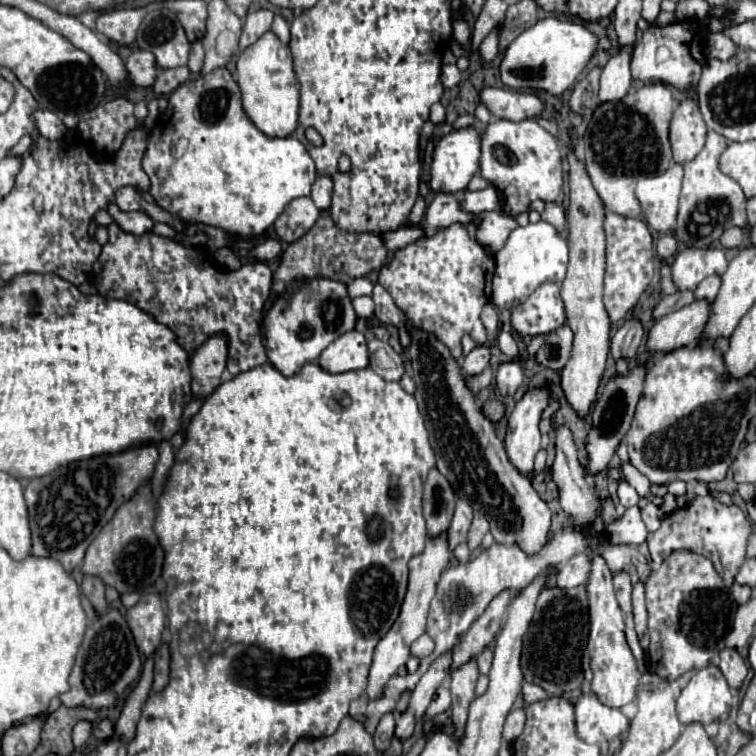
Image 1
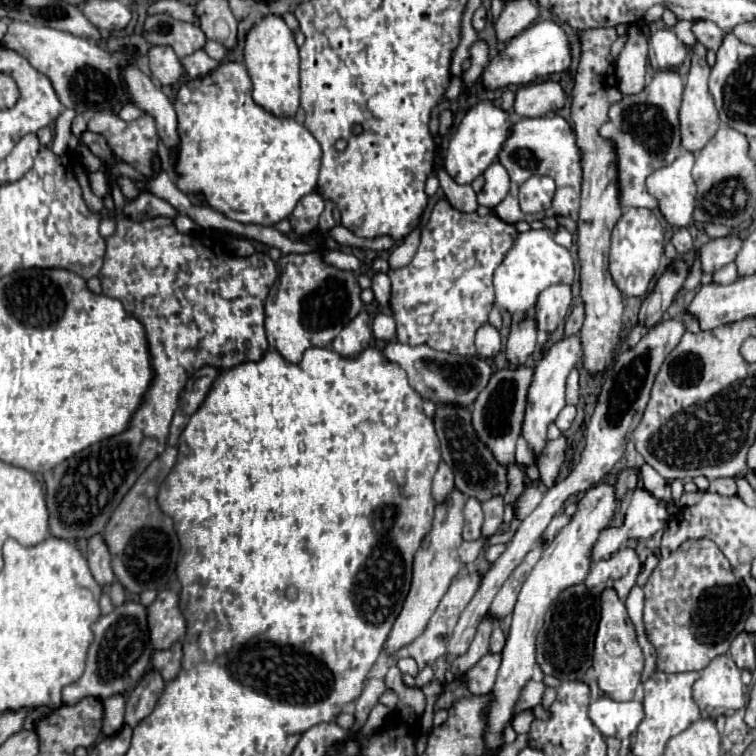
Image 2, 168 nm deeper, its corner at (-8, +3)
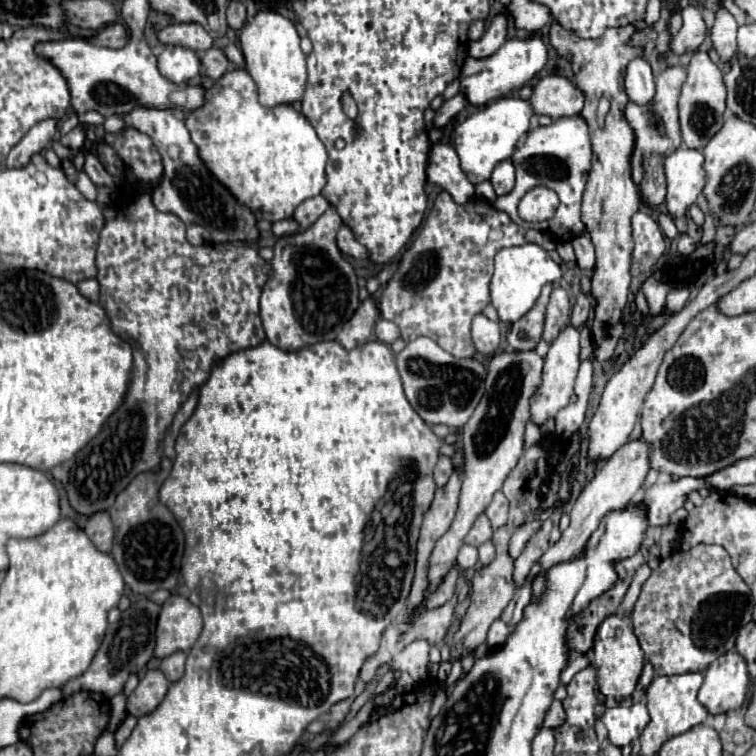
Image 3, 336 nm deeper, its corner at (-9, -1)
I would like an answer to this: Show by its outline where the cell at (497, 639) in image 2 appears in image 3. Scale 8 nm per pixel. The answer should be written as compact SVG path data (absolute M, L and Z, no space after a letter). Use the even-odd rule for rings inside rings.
M497 619L497 621L491 625L491 629L489 629L487 647L489 647L489 649L501 647L501 645L507 641L507 635L509 635L509 627L507 627L501 619Z

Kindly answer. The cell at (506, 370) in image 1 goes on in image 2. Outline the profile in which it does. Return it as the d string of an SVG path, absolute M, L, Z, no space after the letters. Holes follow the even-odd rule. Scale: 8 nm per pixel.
M528 313L520 321L512 323L508 341L506 341L506 357L510 365L520 367L528 361L528 357L536 351L536 321Z

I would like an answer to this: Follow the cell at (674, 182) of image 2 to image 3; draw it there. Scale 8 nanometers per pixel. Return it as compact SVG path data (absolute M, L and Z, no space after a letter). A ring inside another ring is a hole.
M679 147L665 161L667 211L673 219L683 217L703 189L703 155L697 149Z

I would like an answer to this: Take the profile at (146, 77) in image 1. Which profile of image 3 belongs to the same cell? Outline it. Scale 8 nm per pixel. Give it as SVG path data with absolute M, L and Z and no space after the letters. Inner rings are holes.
M173 45L161 51L161 55L157 57L157 63L159 63L159 73L177 85L187 83L201 69L201 63L195 51L187 47L173 47Z

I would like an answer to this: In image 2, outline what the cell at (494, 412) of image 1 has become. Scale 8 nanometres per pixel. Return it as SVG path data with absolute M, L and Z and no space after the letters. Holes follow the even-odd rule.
M520 365L520 367L506 367L496 371L486 389L476 397L476 401L470 407L472 413L472 427L478 433L478 439L494 453L496 461L500 465L514 463L514 447L516 439L522 431L524 421L524 409L526 409L526 391L532 383L534 367L532 365Z

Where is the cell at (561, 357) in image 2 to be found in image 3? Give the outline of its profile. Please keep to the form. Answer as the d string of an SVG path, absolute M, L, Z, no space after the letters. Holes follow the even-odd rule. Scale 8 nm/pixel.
M567 325L559 333L559 337L551 343L549 353L545 357L541 387L531 397L531 423L535 423L537 427L545 425L545 421L555 419L555 415L569 403L573 395L573 383L577 377L577 369L579 369L579 329Z

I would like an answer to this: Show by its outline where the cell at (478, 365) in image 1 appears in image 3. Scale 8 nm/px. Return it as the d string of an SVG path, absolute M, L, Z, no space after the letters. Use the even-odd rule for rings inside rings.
M477 315L473 319L471 325L471 335L473 335L473 343L475 349L483 355L493 355L495 349L501 343L501 333L499 333L499 325L491 319L487 319L485 315Z

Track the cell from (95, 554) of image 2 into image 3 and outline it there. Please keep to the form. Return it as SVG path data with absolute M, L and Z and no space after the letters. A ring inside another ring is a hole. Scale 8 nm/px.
M99 513L99 517L89 517L85 523L85 533L87 533L87 537L91 537L93 545L99 551L111 553L113 525L109 521L109 513Z

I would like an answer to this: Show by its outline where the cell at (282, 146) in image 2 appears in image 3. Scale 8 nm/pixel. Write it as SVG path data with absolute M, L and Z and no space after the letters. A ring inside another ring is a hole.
M245 69L227 71L219 81L215 81L205 91L205 103L189 111L185 117L185 127L191 133L191 141L199 149L199 157L205 167L215 175L215 179L229 189L229 193L247 209L251 209L257 221L283 221L291 219L299 203L321 193L325 181L327 151L317 137L311 123L295 111L291 105L263 107L257 101L257 87Z

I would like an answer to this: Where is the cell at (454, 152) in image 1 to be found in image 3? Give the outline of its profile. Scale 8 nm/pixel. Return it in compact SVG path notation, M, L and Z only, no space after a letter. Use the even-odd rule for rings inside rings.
M501 97L487 107L479 109L471 117L467 117L457 129L455 129L455 151L461 159L461 169L467 175L467 179L477 185L481 181L487 181L491 177L491 171L497 163L511 157L511 153L517 147L517 141L521 135L529 131L529 119L533 111L529 101L521 101L519 97Z

